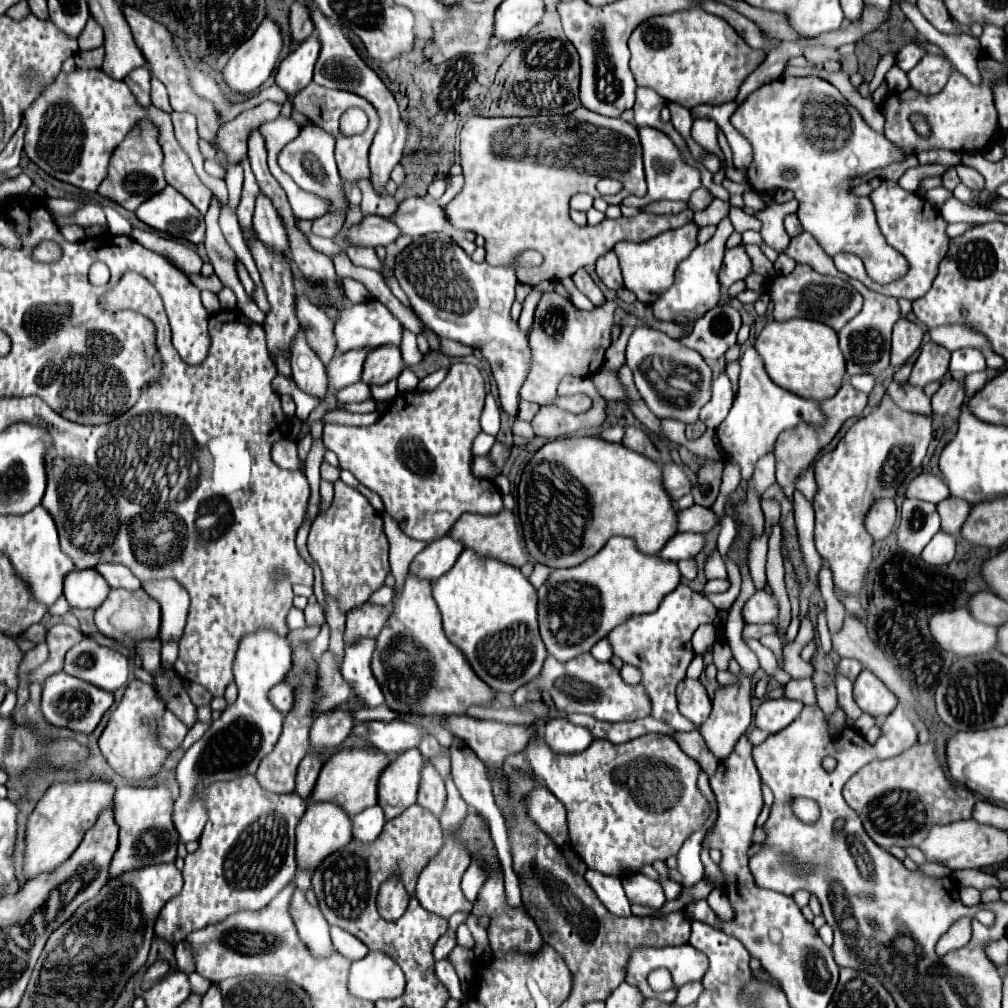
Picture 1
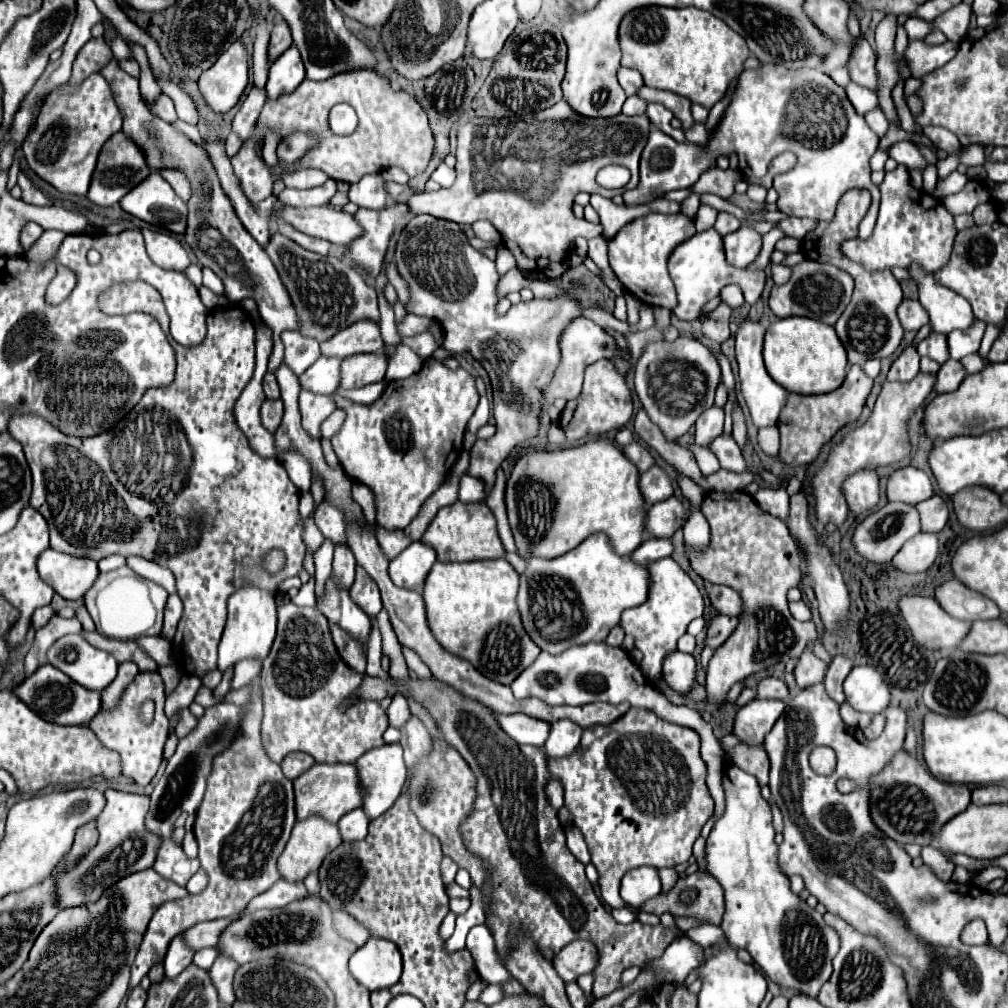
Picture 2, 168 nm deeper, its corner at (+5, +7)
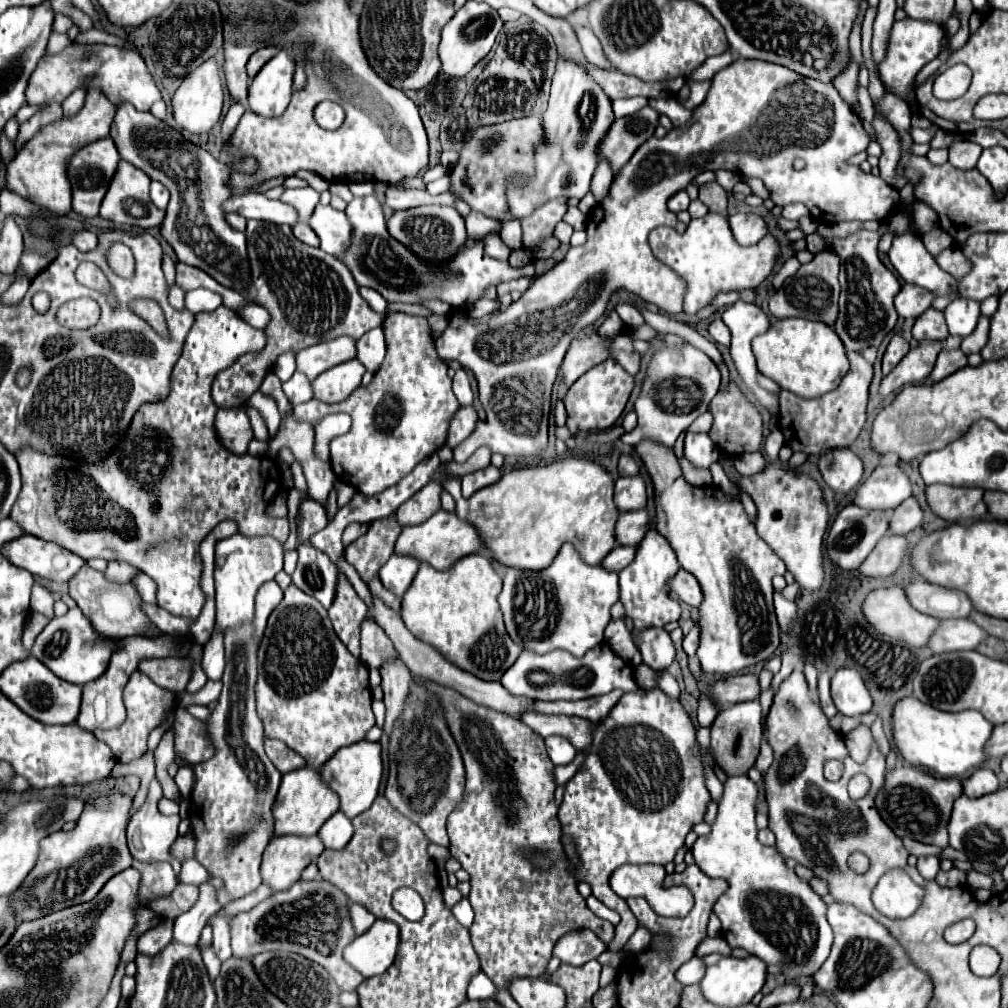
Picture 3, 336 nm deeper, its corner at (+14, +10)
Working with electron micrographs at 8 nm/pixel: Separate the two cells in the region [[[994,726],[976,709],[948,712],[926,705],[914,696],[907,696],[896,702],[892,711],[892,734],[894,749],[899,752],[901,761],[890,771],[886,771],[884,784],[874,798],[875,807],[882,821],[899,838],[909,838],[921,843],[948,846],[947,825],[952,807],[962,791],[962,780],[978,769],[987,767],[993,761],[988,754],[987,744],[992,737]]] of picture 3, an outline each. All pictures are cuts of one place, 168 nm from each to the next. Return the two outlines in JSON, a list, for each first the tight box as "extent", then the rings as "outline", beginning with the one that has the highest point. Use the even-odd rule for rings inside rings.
[{"extent":[892,696,994,780],"outline":[[[914,696],[896,702],[892,711],[894,749],[903,763],[926,770],[937,778],[963,780],[993,761],[987,744],[994,726],[976,709],[948,712],[926,705]]]},{"extent":[874,762,963,848],"outline":[[[898,762],[896,767],[886,771],[884,784],[876,793],[874,804],[882,821],[897,837],[946,848],[948,846],[947,825],[952,807],[961,794],[963,794],[962,780],[937,778],[928,774],[926,770]]]}]

